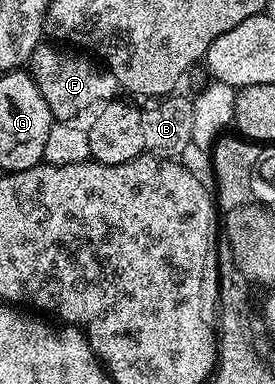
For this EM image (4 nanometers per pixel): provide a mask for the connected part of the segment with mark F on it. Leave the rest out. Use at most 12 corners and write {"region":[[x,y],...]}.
{"region":[[50,43],[28,69],[55,122],[89,132],[119,92],[112,72]]}

